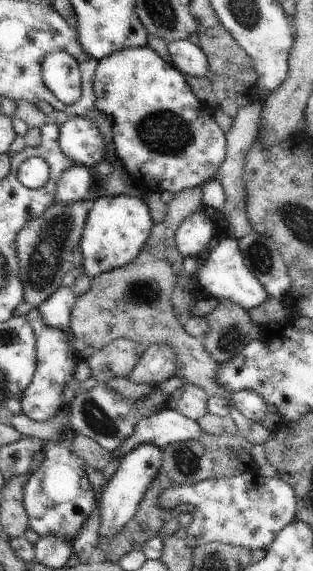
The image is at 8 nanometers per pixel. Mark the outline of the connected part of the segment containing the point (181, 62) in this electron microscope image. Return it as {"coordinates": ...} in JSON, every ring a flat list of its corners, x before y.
{"coordinates":[[176,40,167,43,170,63,185,75,204,77,209,70,209,61,200,46,189,40]]}

